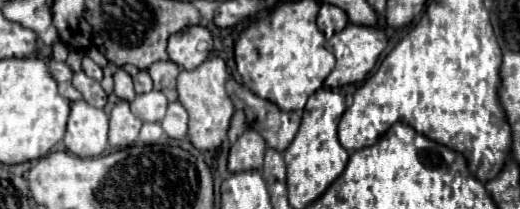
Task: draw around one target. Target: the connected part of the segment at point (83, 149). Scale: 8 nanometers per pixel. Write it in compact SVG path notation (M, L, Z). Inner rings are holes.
M87 101L71 103L71 115L65 131L67 151L79 157L101 155L107 147L107 121L103 109L91 107Z

